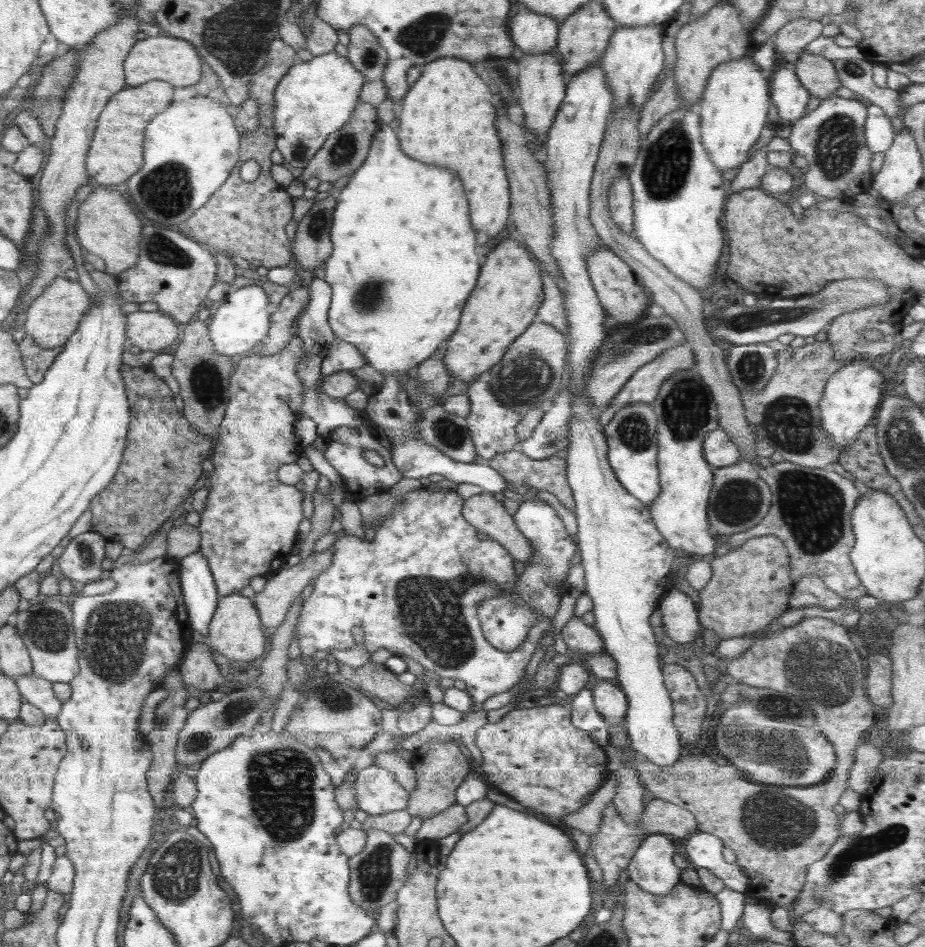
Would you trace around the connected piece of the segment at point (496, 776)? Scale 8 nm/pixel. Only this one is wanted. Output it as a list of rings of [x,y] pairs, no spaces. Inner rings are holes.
[[[553,703],[550,706],[518,708],[508,712],[500,722],[480,727],[475,734],[476,747],[482,753],[482,770],[491,788],[516,800],[522,806],[534,808],[550,818],[575,813],[586,805],[599,789],[608,761],[602,747],[593,742],[590,734],[573,726],[570,708]]]

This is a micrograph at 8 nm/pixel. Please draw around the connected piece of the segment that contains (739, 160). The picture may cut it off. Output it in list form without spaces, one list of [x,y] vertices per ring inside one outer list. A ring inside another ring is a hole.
[[[750,56],[718,64],[712,70],[697,108],[702,146],[722,175],[724,172],[731,175],[730,170],[738,169],[748,160],[752,146],[766,126],[771,104],[770,78],[763,76],[761,68]]]

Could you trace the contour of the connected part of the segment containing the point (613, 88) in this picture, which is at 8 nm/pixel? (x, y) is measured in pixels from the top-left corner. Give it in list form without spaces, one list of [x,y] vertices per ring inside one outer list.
[[[662,24],[615,28],[600,60],[608,90],[612,94],[612,112],[626,106],[642,109],[648,102],[648,96],[652,88],[656,86],[656,78],[664,68],[664,52],[662,51],[664,32],[665,27]]]

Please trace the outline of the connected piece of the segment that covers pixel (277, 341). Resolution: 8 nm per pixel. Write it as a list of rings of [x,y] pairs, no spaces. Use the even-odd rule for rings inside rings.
[[[308,286],[293,288],[281,300],[278,310],[270,315],[270,326],[266,340],[260,344],[260,354],[276,354],[286,348],[293,338],[293,330],[298,315],[308,305]]]

